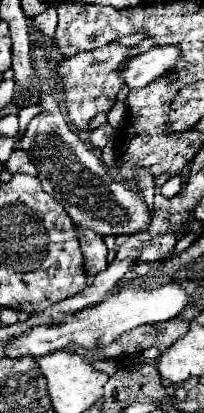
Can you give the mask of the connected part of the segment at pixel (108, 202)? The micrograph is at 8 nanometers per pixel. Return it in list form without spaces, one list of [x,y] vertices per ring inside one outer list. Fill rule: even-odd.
[[[35,47],[33,51],[35,57],[35,67],[41,87],[41,113],[31,119],[27,131],[23,133],[23,139],[17,143],[21,149],[29,151],[33,165],[39,171],[39,181],[43,189],[53,195],[55,201],[59,201],[73,223],[93,229],[101,235],[133,235],[139,231],[145,231],[147,225],[151,223],[153,213],[149,207],[141,201],[139,193],[131,189],[125,181],[113,179],[111,171],[101,163],[101,159],[85,145],[81,143],[79,135],[73,133],[61,111],[59,111],[59,101],[55,93],[55,73],[45,61],[45,51],[43,47]]]

